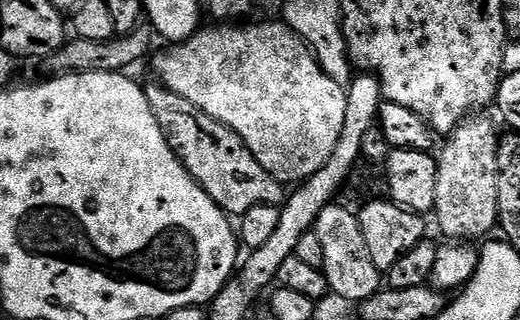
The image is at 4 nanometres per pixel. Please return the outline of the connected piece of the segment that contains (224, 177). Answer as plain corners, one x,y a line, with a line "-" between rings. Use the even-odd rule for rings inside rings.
151,81
144,86
151,113
159,123
160,130
168,141
184,169
203,187
213,202
228,216
240,217
259,205
281,206
287,196
286,188
270,175
252,155
243,139
225,124
211,119
190,100
175,95
160,82

